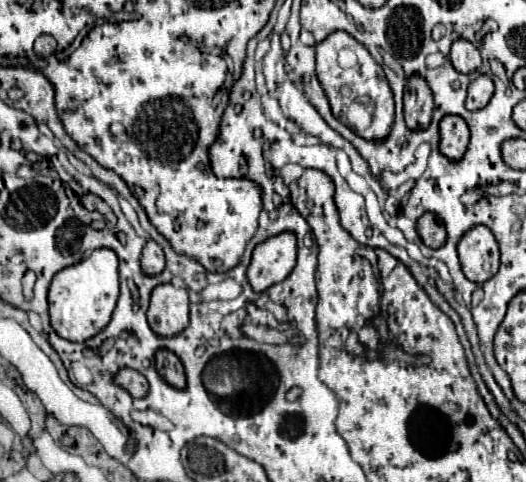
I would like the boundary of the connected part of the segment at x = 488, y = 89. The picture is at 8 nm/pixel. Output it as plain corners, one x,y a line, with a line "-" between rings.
477,75
469,85
467,109
471,109
471,111
483,109
489,103
489,99
493,97
493,91
495,91
493,79
489,75

